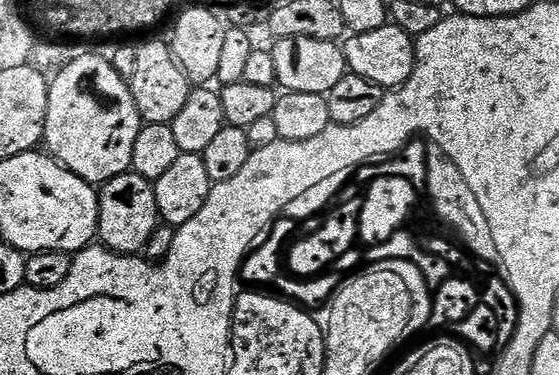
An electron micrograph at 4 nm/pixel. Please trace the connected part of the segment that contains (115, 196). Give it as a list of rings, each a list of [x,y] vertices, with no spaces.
[[[131,170],[101,185],[98,198],[98,236],[105,247],[114,252],[141,253],[148,238],[152,238],[152,230],[156,230],[159,223],[156,194],[151,181],[137,176]]]

